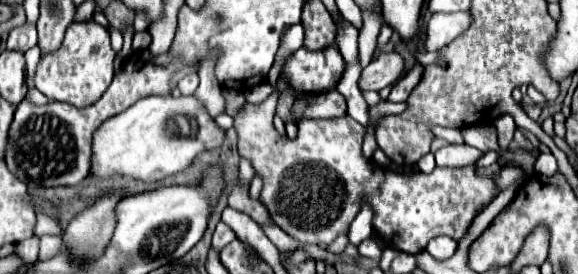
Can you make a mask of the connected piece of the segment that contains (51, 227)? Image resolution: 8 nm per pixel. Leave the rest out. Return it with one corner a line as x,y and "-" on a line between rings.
38,216
38,222
36,222
36,230
34,230
36,236
44,236
44,234
50,234
50,236
60,236
62,230
60,230
60,224
52,218
46,218
46,216

